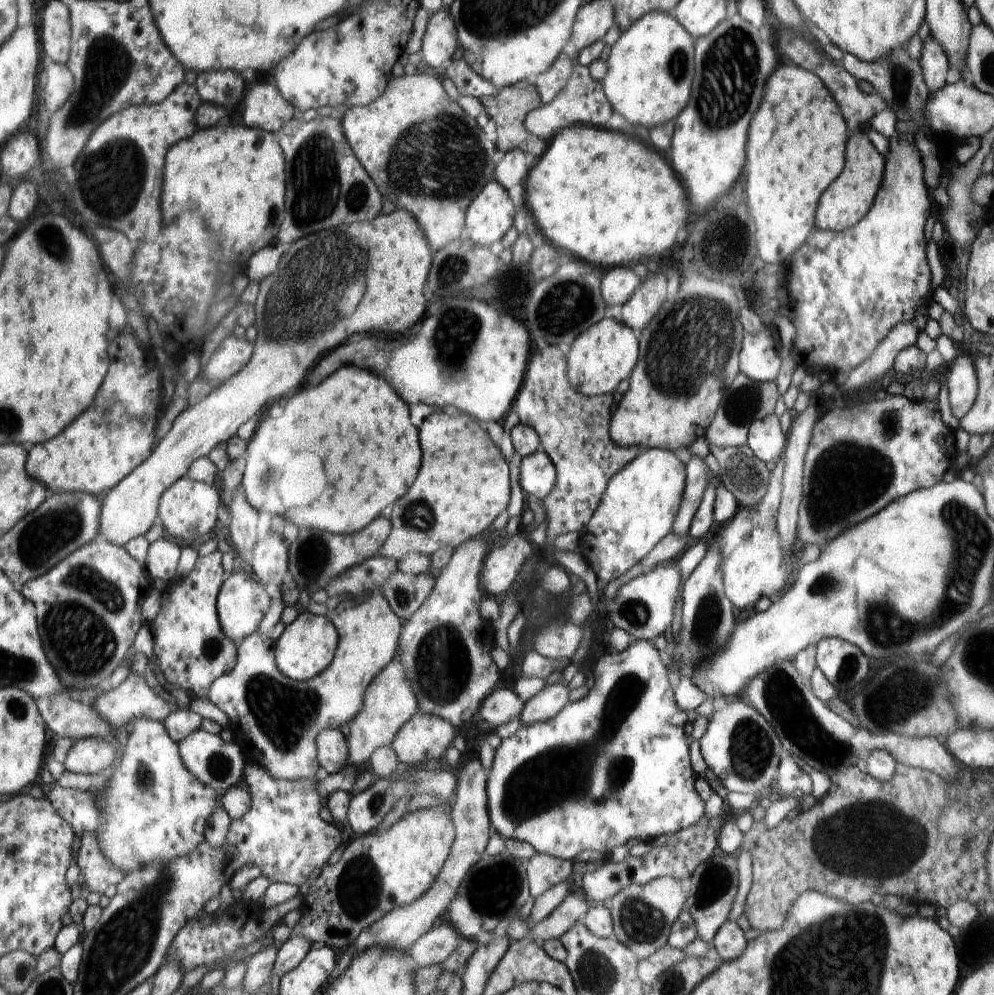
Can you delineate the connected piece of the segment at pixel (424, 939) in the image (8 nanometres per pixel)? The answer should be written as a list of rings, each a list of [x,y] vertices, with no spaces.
[[[445,922],[418,938],[409,953],[420,967],[440,964],[454,954],[460,940],[459,932],[450,922]]]

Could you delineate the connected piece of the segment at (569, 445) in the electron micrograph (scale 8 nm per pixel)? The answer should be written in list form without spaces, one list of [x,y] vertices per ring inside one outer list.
[[[548,345],[544,349],[536,348],[530,355],[529,370],[526,373],[525,385],[518,393],[514,402],[514,410],[518,413],[520,423],[531,426],[541,435],[542,446],[554,463],[556,480],[554,488],[542,499],[545,510],[546,538],[545,544],[553,544],[557,536],[567,532],[584,530],[590,522],[594,511],[598,508],[602,495],[606,490],[608,481],[620,472],[630,461],[633,461],[641,452],[637,446],[618,446],[610,436],[609,426],[612,418],[611,407],[613,395],[598,395],[587,397],[574,390],[567,375],[567,356],[558,346]]]

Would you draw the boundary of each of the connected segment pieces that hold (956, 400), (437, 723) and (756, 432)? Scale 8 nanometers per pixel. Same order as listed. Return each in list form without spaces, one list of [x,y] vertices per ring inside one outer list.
[[[962,355],[953,362],[948,373],[948,402],[959,420],[972,408],[978,392],[974,357]]]
[[[418,712],[401,726],[390,747],[400,763],[412,768],[438,760],[452,740],[454,730],[446,719]]]
[[[768,415],[750,425],[747,445],[762,462],[777,461],[785,450],[787,440],[779,417]]]

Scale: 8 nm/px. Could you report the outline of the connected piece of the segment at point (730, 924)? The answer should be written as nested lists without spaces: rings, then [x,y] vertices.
[[[726,921],[714,935],[712,944],[718,950],[721,963],[737,959],[745,950],[748,941],[736,921]]]

